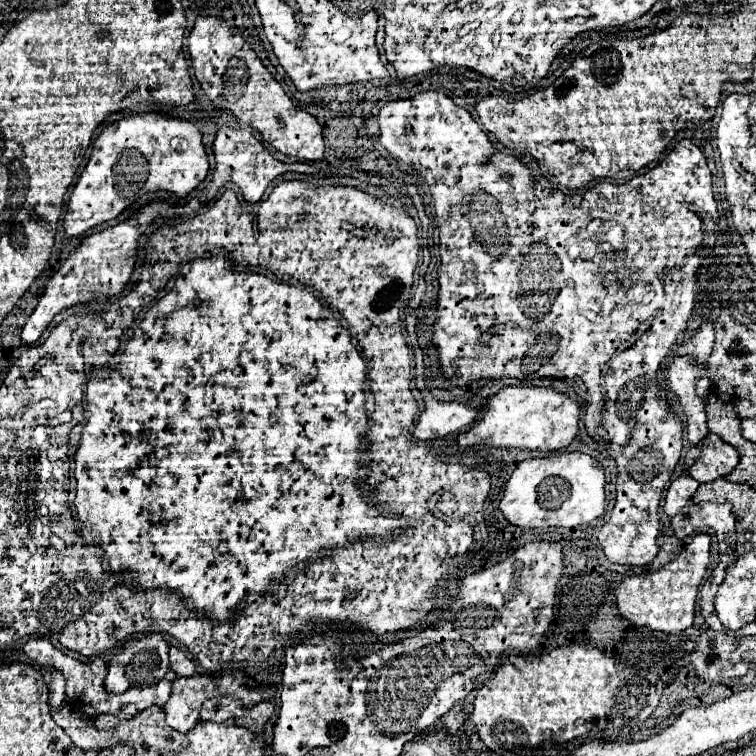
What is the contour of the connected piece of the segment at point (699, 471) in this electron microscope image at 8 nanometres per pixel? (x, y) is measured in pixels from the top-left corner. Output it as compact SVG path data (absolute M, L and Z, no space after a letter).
M708 433L700 441L700 447L700 457L694 461L694 465L688 467L688 475L692 475L692 479L696 479L698 483L708 483L718 477L726 477L730 471L734 471L736 463L740 461L736 449L724 443L714 433Z

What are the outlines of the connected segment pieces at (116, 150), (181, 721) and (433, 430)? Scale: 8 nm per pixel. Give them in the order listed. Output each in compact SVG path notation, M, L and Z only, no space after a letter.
M158 113L128 115L108 125L94 141L90 161L68 201L64 231L68 237L80 237L88 229L122 215L146 193L166 191L176 197L186 197L206 175L208 157L194 123Z
M198 673L192 677L178 677L172 683L170 699L164 705L166 723L180 733L190 731L200 719L200 705L204 699L208 699L208 693L210 685L204 687Z
M428 399L426 409L418 417L418 423L414 427L414 437L420 441L432 441L432 439L444 439L452 433L460 433L462 429L468 429L470 423L476 419L478 409L472 409L464 403L444 403L438 399Z

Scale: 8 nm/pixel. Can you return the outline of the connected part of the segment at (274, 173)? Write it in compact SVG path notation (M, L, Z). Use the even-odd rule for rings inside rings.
M220 127L220 129L216 131L212 149L215 157L215 167L212 180L208 186L199 193L199 200L203 203L211 201L217 194L219 188L221 188L221 185L226 185L226 183L236 185L236 187L242 191L242 197L244 197L248 203L256 203L256 201L262 199L266 187L268 187L276 177L292 171L292 167L294 167L294 165L286 165L286 163L276 161L276 159L262 147L262 143L258 143L256 135L254 135L252 131L246 131L244 127L240 127L240 129Z

